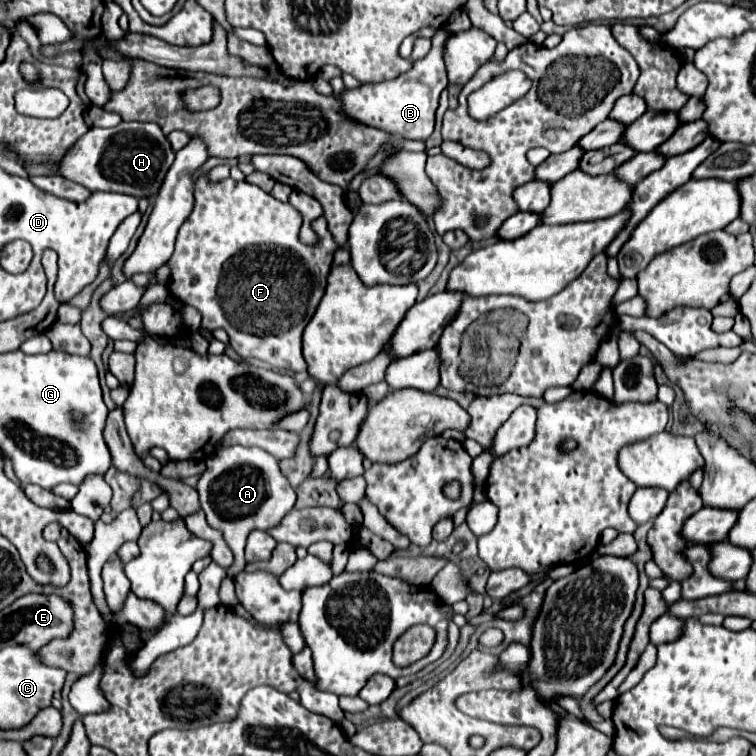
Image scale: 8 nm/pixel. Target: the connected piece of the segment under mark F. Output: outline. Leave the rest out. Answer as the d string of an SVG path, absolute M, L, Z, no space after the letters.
M202 174L194 182L192 214L180 226L174 254L168 260L170 280L166 286L170 296L180 304L194 306L202 314L204 328L224 328L230 336L230 346L242 358L258 358L278 370L304 372L306 362L302 358L302 332L314 316L320 298L324 296L326 276L338 244L328 232L322 216L312 220L312 230L318 236L314 244L300 242L300 226L300 214L292 206L276 200L272 194L266 194L260 186L236 182L232 178L212 182L208 174Z

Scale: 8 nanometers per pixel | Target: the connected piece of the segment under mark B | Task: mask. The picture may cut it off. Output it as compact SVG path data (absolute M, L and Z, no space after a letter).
M439 29L433 37L432 48L428 56L414 62L414 68L408 70L408 74L402 74L400 78L388 80L388 82L370 82L360 84L358 88L344 88L338 98L342 102L342 114L352 118L358 124L372 126L384 132L390 132L394 136L412 138L412 140L426 140L434 130L434 114L438 108L440 92L448 86L446 68L442 62L442 52L449 33L445 29Z

